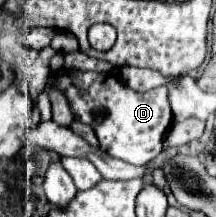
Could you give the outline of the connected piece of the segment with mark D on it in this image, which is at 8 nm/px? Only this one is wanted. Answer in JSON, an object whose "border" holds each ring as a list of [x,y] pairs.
{"border":[[[67,69],[55,75],[59,89],[71,101],[75,119],[93,127],[101,151],[131,165],[147,165],[161,153],[165,133],[171,125],[173,111],[167,103],[167,89],[157,87],[147,93],[137,93],[115,77],[117,75]]]}

